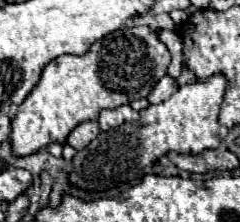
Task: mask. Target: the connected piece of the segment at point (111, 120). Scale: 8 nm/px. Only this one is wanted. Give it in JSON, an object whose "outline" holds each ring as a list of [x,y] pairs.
{"outline":[[[121,105],[117,109],[105,109],[105,111],[101,111],[97,123],[99,123],[101,131],[109,131],[109,129],[113,129],[113,127],[125,123],[125,121],[137,121],[137,119],[139,119],[137,111],[133,111],[129,105]]]}

